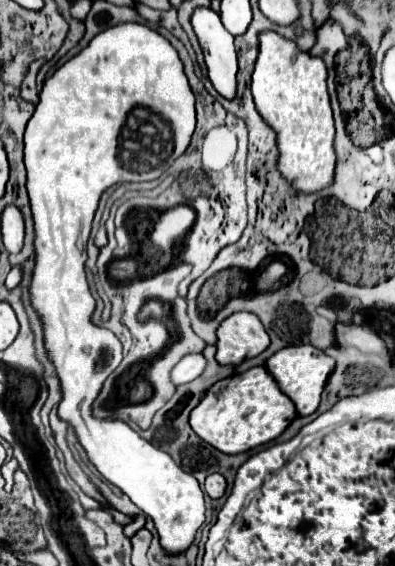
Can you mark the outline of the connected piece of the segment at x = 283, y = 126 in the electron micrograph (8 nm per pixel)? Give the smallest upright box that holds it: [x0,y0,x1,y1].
[253,30,335,192]

